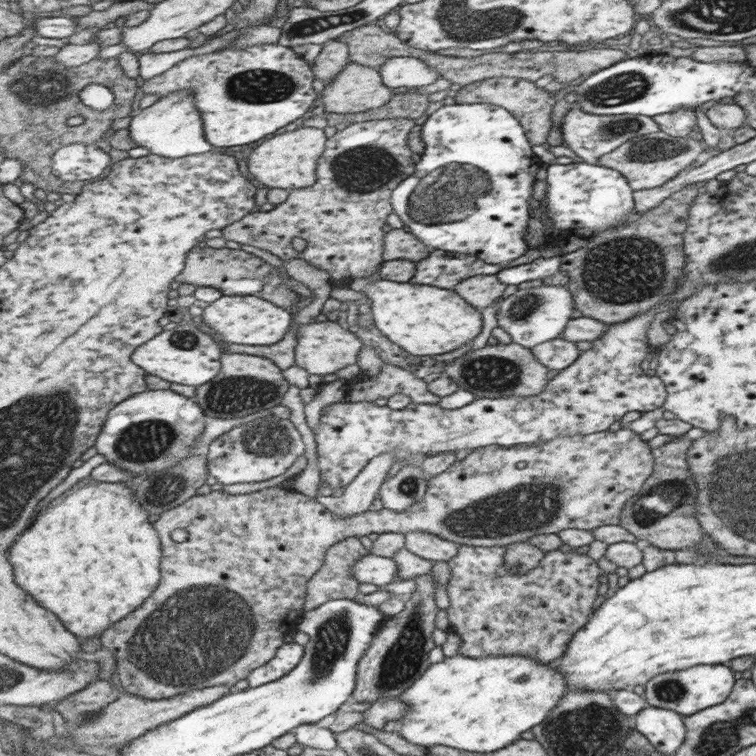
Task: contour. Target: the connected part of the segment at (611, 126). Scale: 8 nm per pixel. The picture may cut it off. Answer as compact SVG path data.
M573 108L566 112L559 125L561 130L562 145L567 146L576 156L579 156L582 162L599 165L599 156L611 152L623 142L630 139L641 138L644 134L651 134L659 130L657 124L651 120L651 117L633 114L619 114L617 116L600 116L599 114L588 114L582 112L579 108Z

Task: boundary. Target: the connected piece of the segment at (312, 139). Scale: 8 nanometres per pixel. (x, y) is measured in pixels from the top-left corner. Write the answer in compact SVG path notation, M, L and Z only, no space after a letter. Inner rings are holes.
M301 127L279 134L261 146L257 146L249 158L251 174L270 189L301 189L313 185L317 180L317 158L322 156L326 142L321 128Z

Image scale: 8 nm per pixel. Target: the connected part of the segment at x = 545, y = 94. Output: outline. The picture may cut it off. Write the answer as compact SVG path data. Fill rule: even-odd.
M499 77L488 78L482 81L473 82L462 87L456 87L457 92L454 96L454 102L462 105L475 103L494 104L510 112L518 122L522 123L523 130L530 139L531 146L534 144L543 144L549 134L550 111L555 104L553 91L548 87L538 88L533 82L527 79L517 77Z

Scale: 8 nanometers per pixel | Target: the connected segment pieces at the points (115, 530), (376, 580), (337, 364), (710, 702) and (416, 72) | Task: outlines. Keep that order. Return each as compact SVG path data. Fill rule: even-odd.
M88 476L47 503L45 509L35 515L33 526L18 537L8 554L19 586L39 598L39 605L59 614L68 631L91 638L101 637L107 628L137 610L158 589L157 584L162 580L161 546L158 530L149 522L149 513L135 497L133 486L97 481Z
M367 554L355 562L354 568L351 570L351 577L359 583L367 582L367 584L373 584L379 588L397 580L395 572L397 572L397 565L392 558Z
M315 322L301 325L299 328L299 346L297 346L296 365L305 368L309 375L320 377L334 374L338 370L358 362L359 352L363 348L361 340L349 334L336 322Z
M725 664L711 665L695 665L689 668L691 673L679 670L679 674L665 674L652 678L644 685L643 698L645 698L647 705L652 707L664 708L667 710L674 710L677 714L687 715L697 713L707 707L718 705L720 702L726 700L727 696L733 692L734 684L733 672Z
M391 57L379 66L383 82L394 90L413 90L417 86L431 84L439 78L437 72L417 57Z

